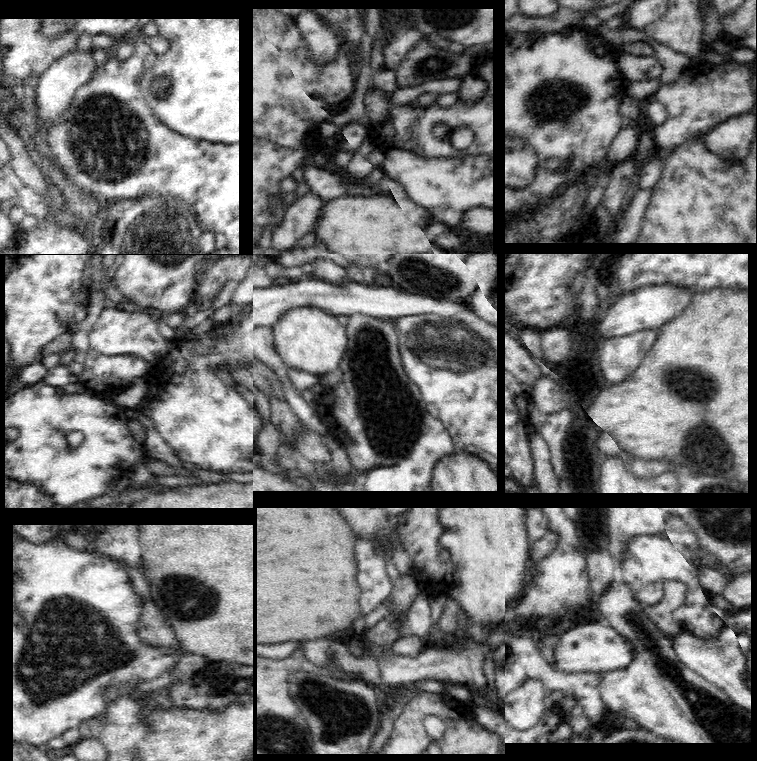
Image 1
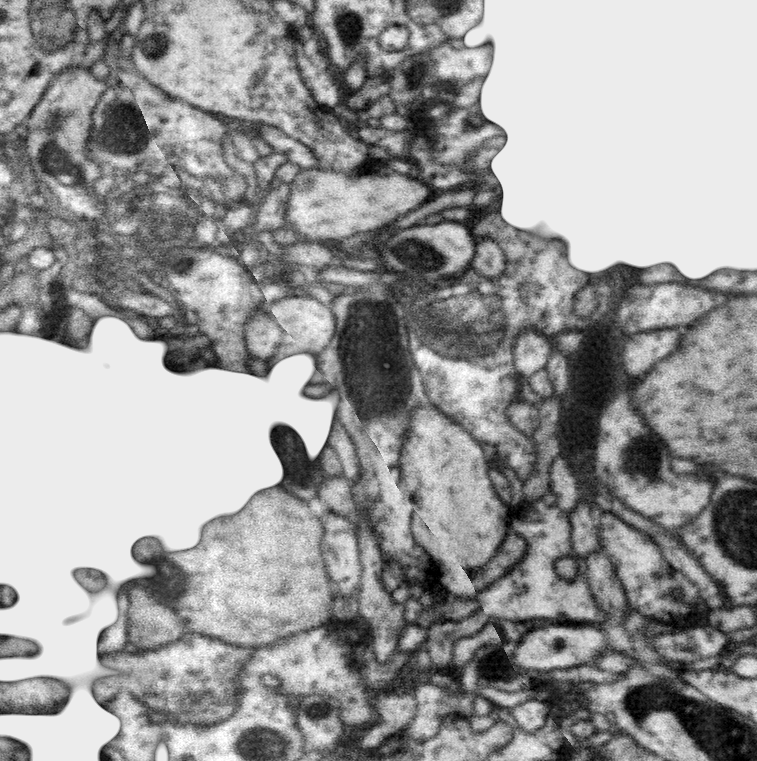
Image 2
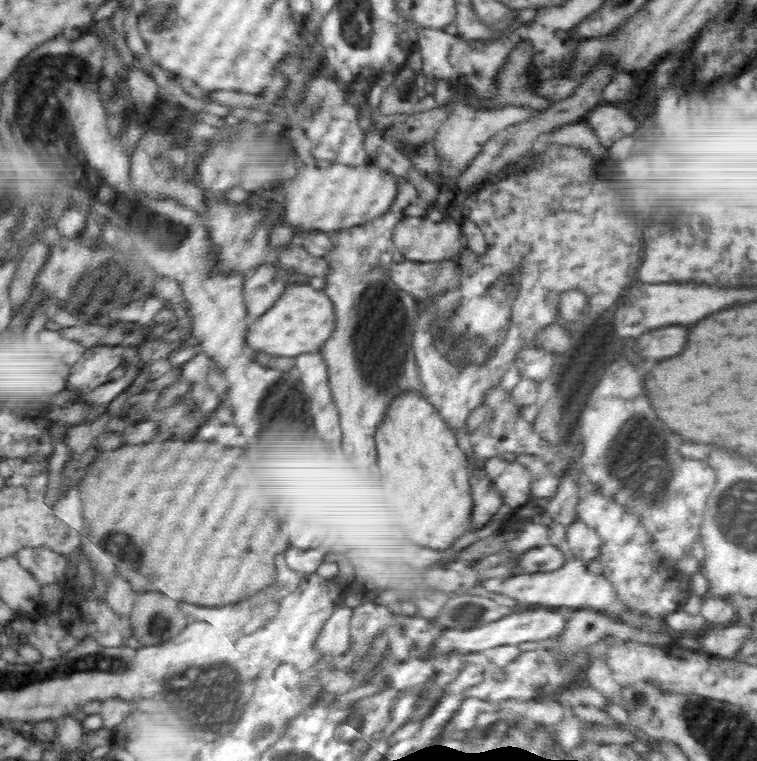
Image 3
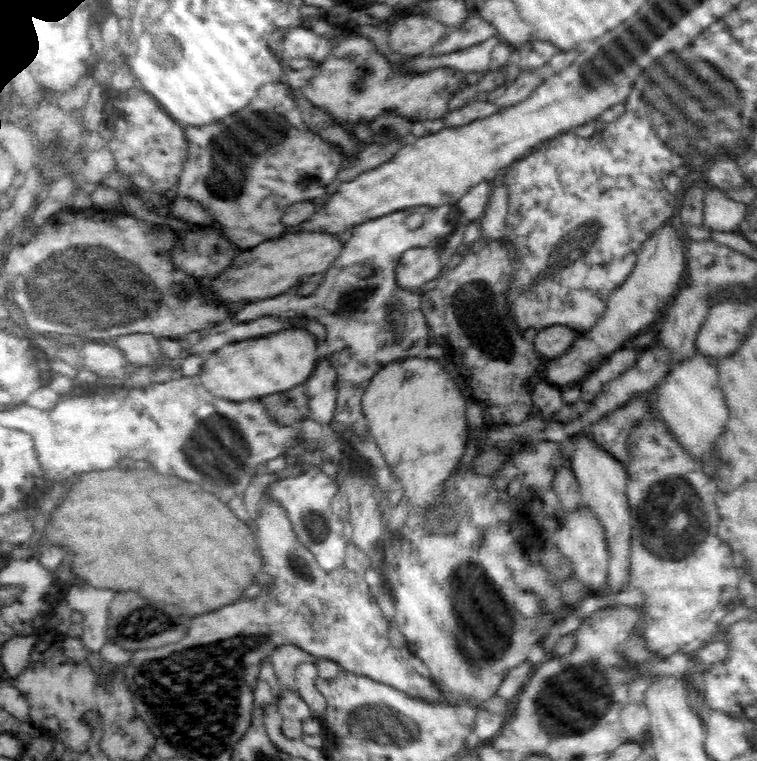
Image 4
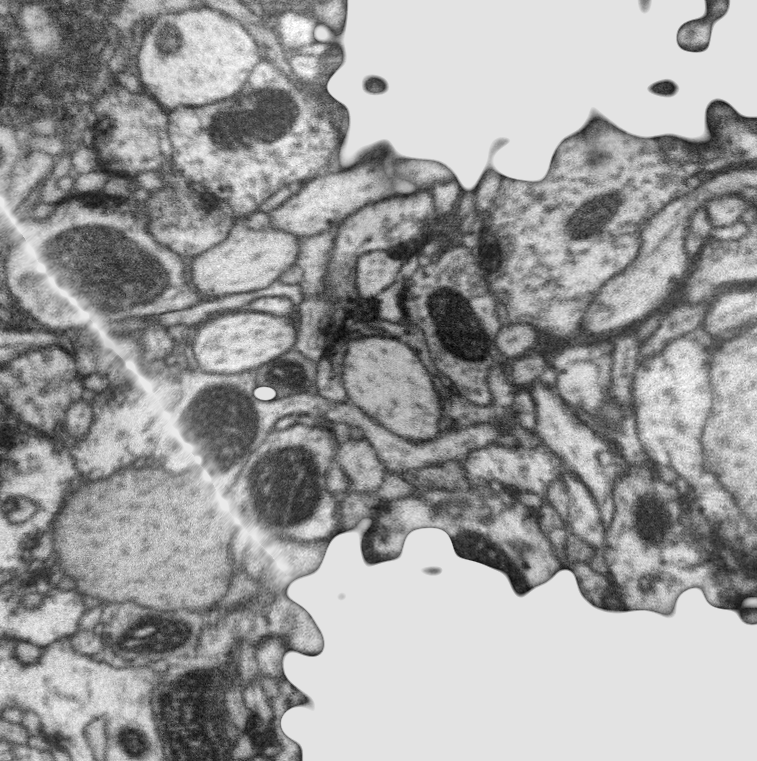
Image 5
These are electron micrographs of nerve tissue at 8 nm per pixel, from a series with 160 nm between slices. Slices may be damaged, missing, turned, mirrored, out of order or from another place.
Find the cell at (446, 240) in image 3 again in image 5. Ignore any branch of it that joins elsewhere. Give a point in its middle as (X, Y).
(375, 273)

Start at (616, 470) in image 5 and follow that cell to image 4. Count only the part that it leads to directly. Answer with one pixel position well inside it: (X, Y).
(602, 479)

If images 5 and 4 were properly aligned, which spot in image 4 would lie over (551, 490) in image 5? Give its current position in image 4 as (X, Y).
(556, 506)

